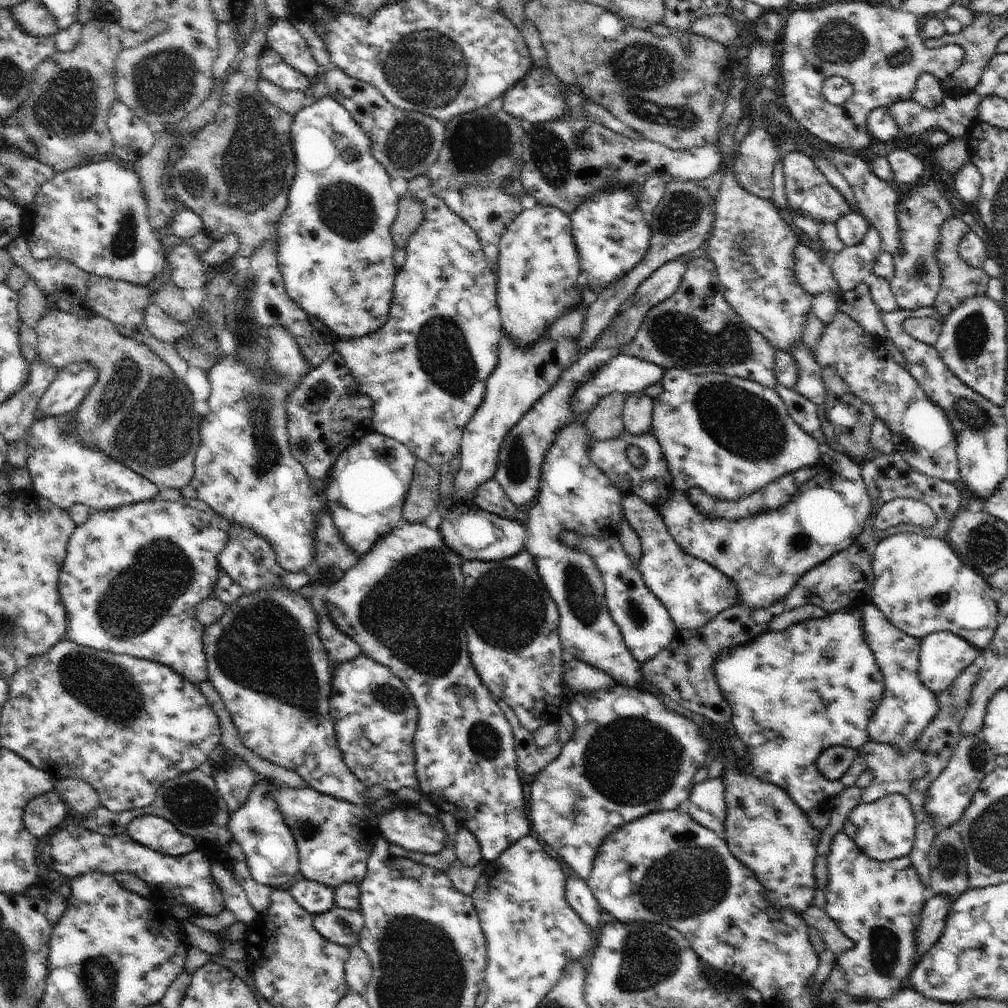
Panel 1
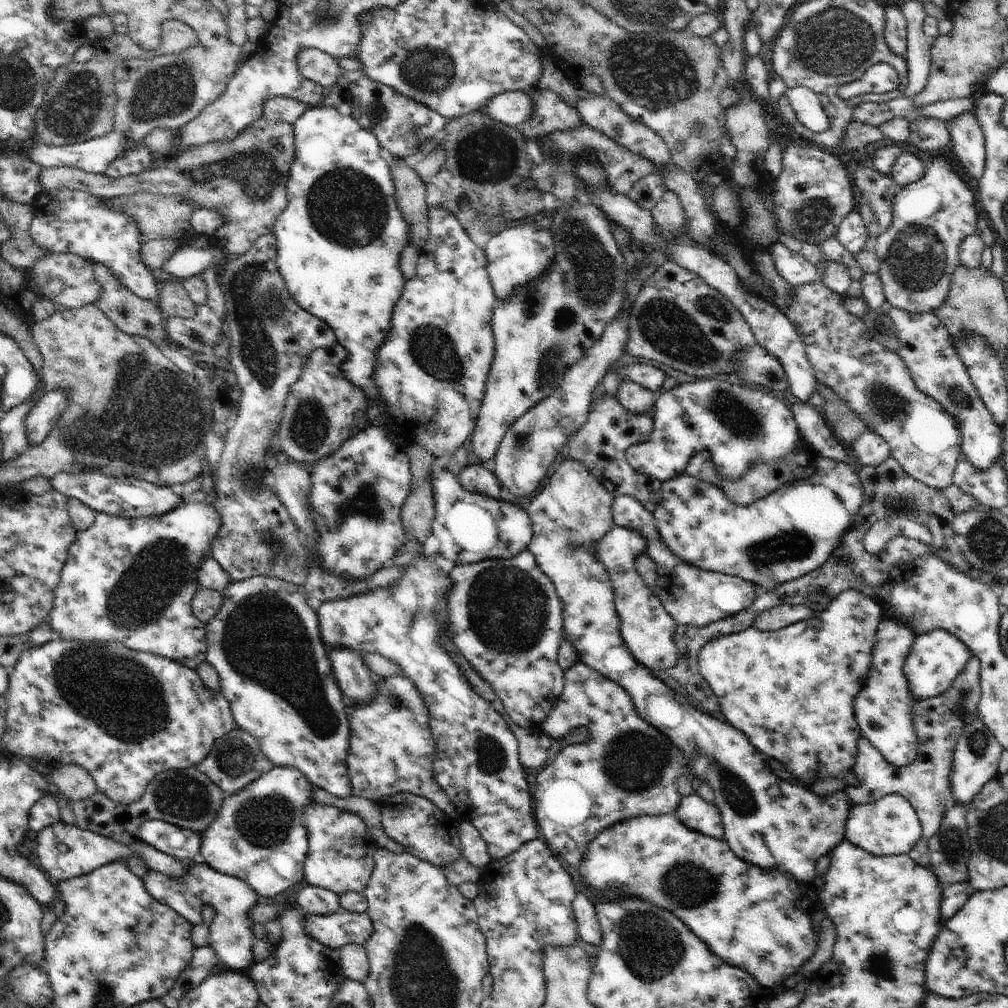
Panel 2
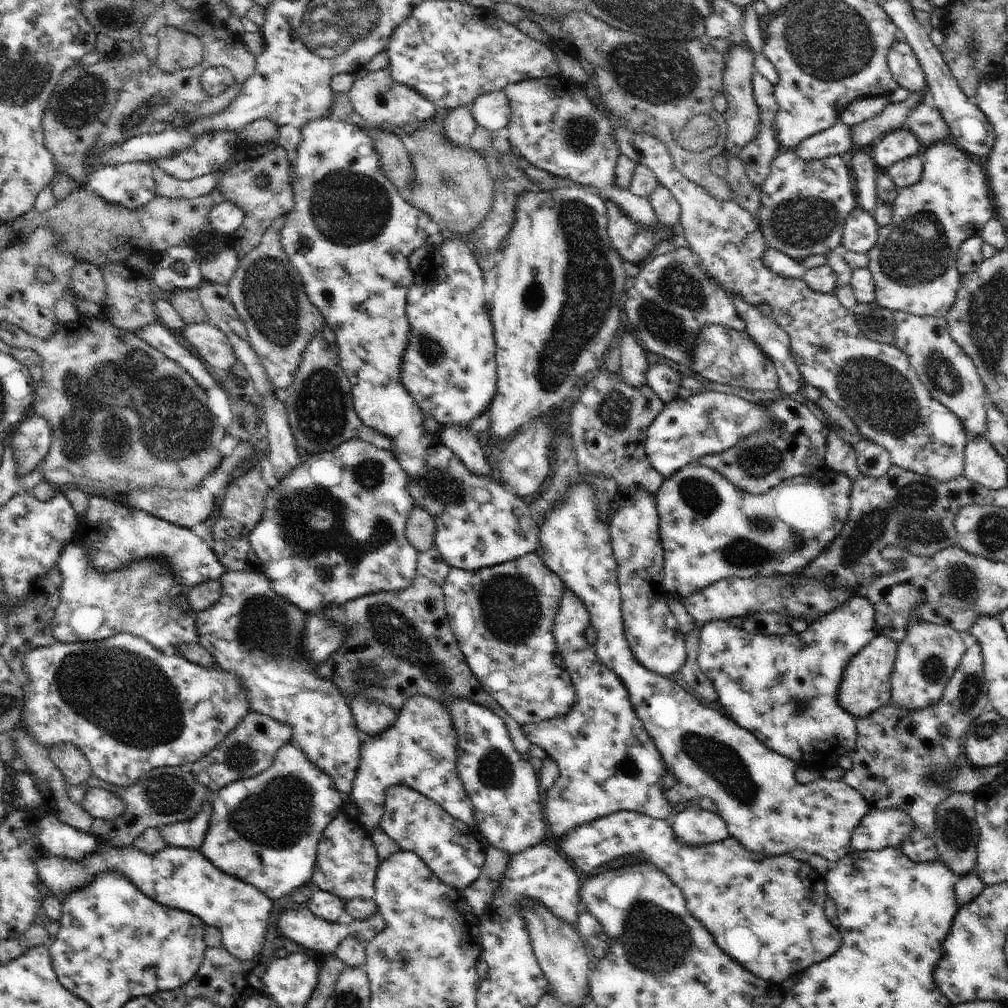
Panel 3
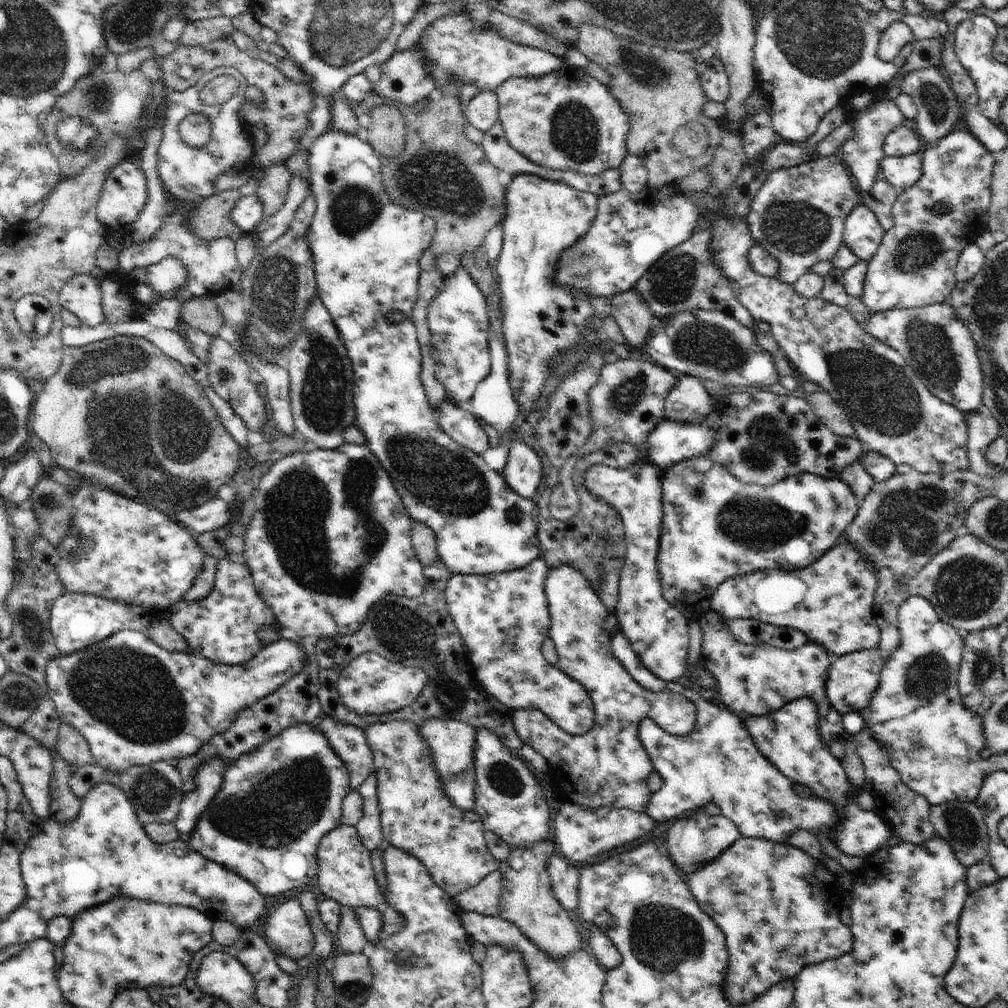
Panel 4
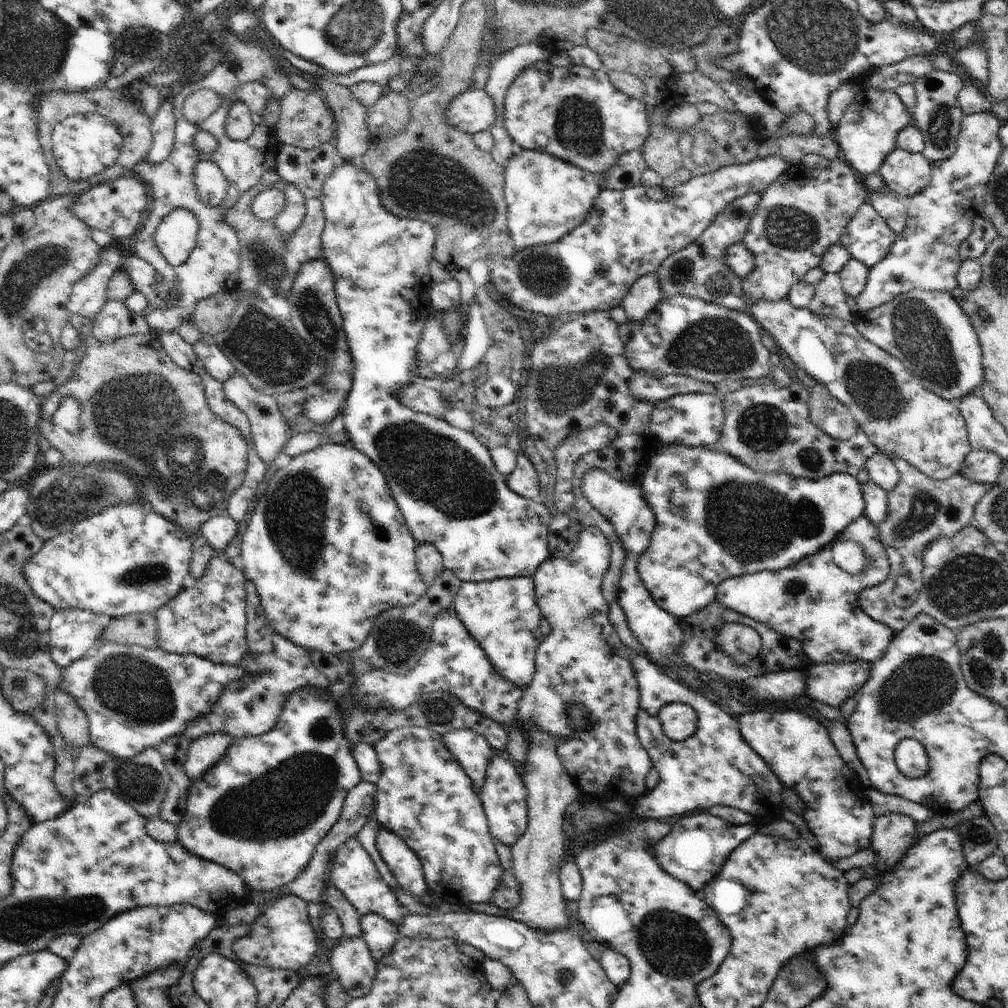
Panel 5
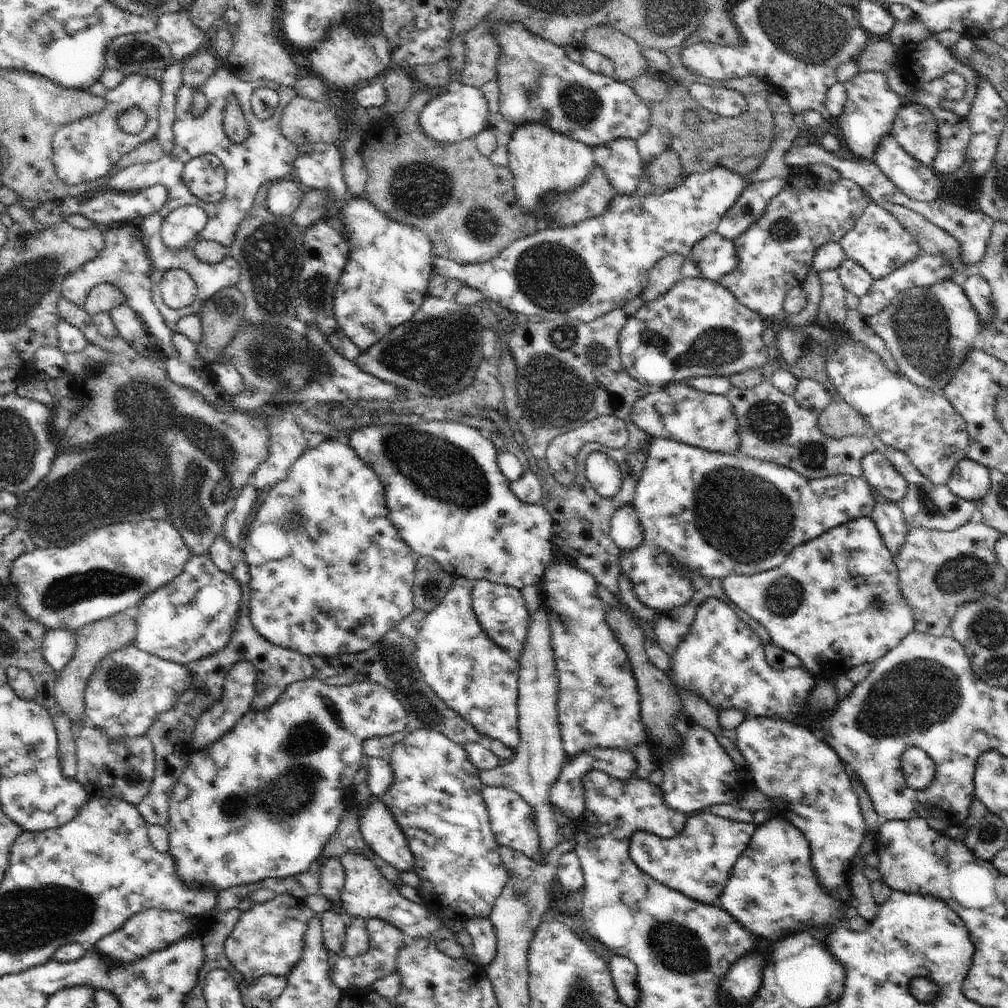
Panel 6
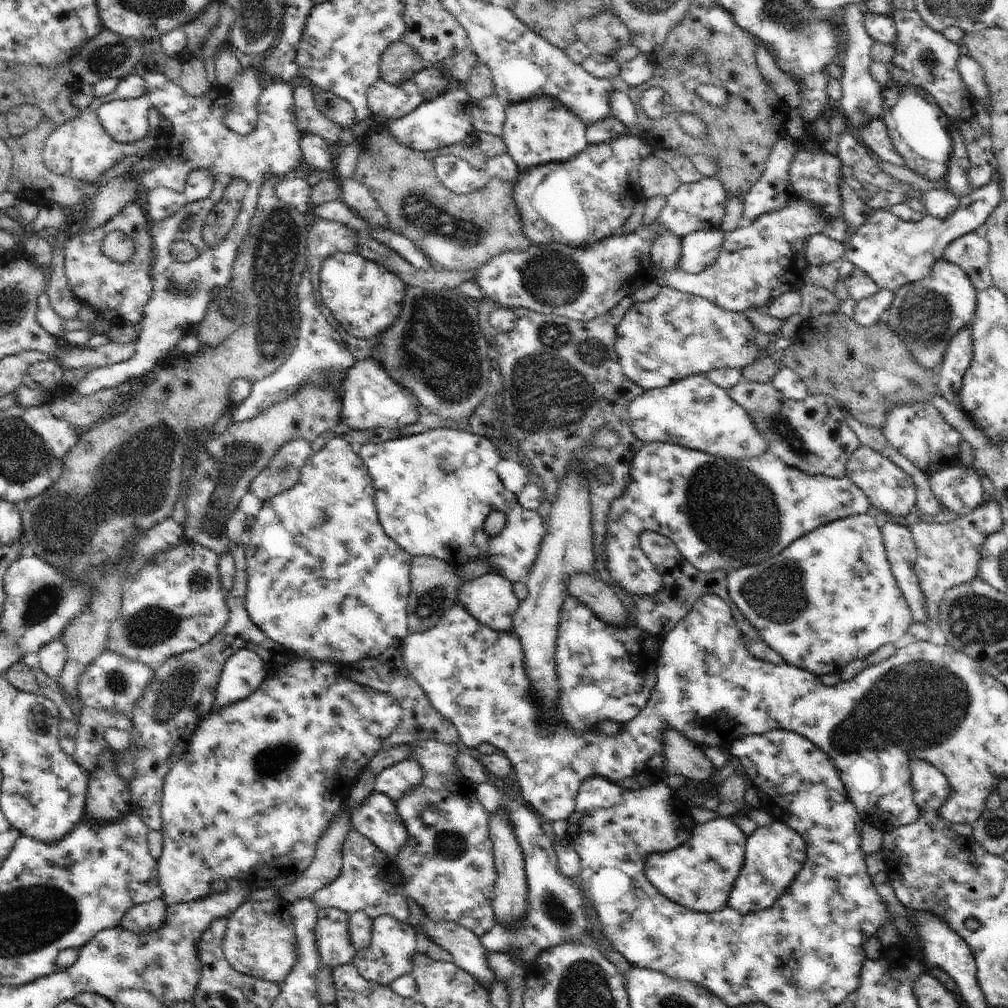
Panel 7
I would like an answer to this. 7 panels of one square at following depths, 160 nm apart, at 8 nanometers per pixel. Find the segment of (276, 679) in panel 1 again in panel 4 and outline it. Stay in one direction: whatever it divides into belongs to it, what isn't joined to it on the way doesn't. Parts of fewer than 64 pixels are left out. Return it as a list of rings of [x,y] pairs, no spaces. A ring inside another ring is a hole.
[[[228,556],[217,564],[212,592],[197,601],[178,601],[171,606],[168,617],[172,628],[186,639],[192,653],[224,665],[248,662],[266,646],[259,639],[259,632],[265,626],[271,629],[280,627],[272,610],[256,592],[246,563],[233,563]],[[328,716],[318,728],[328,737],[330,746],[347,766],[351,776],[350,791],[359,789],[375,770],[373,752],[365,732],[353,726],[337,725]]]

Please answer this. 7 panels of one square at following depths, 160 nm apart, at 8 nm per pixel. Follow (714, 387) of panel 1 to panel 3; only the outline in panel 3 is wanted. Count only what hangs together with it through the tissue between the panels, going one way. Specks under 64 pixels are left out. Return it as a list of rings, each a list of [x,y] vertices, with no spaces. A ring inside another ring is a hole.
[[[700,392],[693,396],[679,395],[664,404],[647,431],[644,444],[650,466],[664,479],[705,455],[714,455],[730,450],[736,442],[748,438],[758,430],[778,430],[780,424],[772,420],[771,408],[764,410],[764,403],[749,402],[734,394]]]

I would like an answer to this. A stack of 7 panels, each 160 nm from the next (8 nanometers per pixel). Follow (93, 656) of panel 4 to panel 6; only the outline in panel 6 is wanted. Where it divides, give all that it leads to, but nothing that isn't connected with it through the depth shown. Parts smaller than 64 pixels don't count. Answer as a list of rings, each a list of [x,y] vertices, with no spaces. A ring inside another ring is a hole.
[[[133,645],[108,654],[92,672],[84,692],[86,723],[108,734],[112,740],[144,736],[159,713],[172,708],[176,698],[192,684],[186,665],[148,654]]]

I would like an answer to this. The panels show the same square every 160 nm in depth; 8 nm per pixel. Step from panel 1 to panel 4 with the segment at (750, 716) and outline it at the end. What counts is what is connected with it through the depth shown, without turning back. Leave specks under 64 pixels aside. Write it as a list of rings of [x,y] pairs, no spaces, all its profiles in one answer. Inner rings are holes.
[[[710,611],[698,623],[703,633],[701,664],[716,679],[716,688],[729,711],[734,714],[744,712],[744,716],[764,716],[810,694],[811,699],[818,704],[819,729],[825,745],[829,746],[834,738],[846,735],[842,715],[833,708],[824,692],[826,674],[833,658],[822,645],[806,643],[795,651],[786,652],[770,645],[745,645],[734,640],[723,620],[717,613]]]

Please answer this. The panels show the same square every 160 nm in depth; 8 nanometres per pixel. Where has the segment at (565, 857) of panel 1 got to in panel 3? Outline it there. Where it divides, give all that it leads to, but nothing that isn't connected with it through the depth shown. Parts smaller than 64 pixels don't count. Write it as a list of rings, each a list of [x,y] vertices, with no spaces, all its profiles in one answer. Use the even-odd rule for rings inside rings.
[[[565,588],[564,596],[562,596],[560,606],[558,606],[558,612],[556,612],[553,634],[555,639],[554,642],[556,642],[556,654],[564,661],[564,669],[568,672],[568,674],[570,674],[572,686],[574,686],[574,690],[577,692],[576,698],[574,698],[576,702],[574,702],[572,710],[570,710],[566,716],[556,716],[556,718],[544,720],[542,723],[522,725],[522,731],[524,732],[526,738],[530,740],[531,745],[537,745],[544,748],[548,757],[550,756],[550,758],[554,759],[558,765],[558,769],[560,769],[560,774],[554,784],[543,792],[546,797],[546,800],[543,801],[544,818],[546,824],[550,826],[549,840],[557,847],[562,844],[562,840],[560,840],[560,838],[564,838],[570,830],[574,830],[574,828],[578,828],[578,826],[582,826],[582,824],[588,824],[588,822],[594,822],[600,818],[610,816],[610,814],[618,813],[620,811],[635,811],[646,814],[654,819],[671,820],[671,812],[673,810],[672,806],[670,806],[670,802],[666,800],[666,792],[664,788],[660,785],[660,780],[662,780],[665,773],[668,772],[666,764],[664,764],[664,760],[662,760],[662,754],[658,752],[656,746],[654,746],[654,742],[652,742],[652,738],[650,738],[648,732],[644,729],[642,722],[635,714],[633,705],[630,701],[630,694],[628,694],[626,686],[622,684],[622,680],[620,680],[620,678],[618,678],[616,674],[610,670],[610,668],[606,668],[606,666],[600,662],[598,656],[596,656],[594,645],[588,644],[588,640],[584,638],[586,629],[589,627],[590,612],[588,612],[588,608],[584,606],[584,602],[580,602],[580,598],[576,598],[576,594],[574,594],[572,590]]]

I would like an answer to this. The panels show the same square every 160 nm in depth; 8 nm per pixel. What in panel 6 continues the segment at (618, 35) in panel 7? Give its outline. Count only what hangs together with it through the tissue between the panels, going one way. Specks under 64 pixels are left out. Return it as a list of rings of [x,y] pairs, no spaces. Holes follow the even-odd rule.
[[[594,25],[591,26],[584,34],[582,48],[600,53],[602,56],[609,58],[613,62],[615,68],[613,78],[618,81],[626,79],[638,78],[644,74],[648,74],[648,62],[642,56],[642,50],[648,46],[642,46],[639,42],[633,41],[628,35],[616,30],[613,26]]]

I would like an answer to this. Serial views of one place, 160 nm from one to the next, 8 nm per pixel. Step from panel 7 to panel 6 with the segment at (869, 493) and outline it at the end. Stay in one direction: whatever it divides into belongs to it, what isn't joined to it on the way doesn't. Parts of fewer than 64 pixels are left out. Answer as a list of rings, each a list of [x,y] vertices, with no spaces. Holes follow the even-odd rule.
[[[874,451],[866,454],[860,462],[863,478],[889,502],[900,503],[906,496],[908,486],[904,476],[888,461],[882,452]]]

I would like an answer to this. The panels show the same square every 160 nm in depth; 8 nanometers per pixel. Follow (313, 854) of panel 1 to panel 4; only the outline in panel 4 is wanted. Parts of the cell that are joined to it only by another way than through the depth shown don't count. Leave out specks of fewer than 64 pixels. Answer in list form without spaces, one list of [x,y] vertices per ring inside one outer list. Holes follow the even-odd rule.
[[[338,825],[322,838],[317,848],[319,871],[318,886],[326,897],[336,900],[341,905],[376,909],[387,902],[386,895],[376,880],[371,852],[362,844],[356,827]]]

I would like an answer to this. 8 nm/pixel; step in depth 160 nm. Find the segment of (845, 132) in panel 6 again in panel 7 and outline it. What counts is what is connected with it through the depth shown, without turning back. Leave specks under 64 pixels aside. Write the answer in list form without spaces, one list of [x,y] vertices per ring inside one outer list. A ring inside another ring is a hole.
[[[847,4],[844,7],[843,19],[846,23],[849,38],[848,48],[841,58],[843,78],[841,79],[843,97],[838,103],[840,110],[849,126],[855,134],[860,130],[860,126],[866,126],[874,118],[882,118],[882,89],[883,87],[872,78],[870,74],[870,64],[872,64],[871,50],[875,41],[866,33],[864,28],[864,11],[859,7],[860,4]]]

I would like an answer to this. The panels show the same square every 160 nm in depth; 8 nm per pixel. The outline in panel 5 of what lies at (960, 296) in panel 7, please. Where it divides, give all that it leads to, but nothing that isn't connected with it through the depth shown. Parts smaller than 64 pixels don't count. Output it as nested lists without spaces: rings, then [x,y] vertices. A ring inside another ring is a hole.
[[[916,288],[895,296],[874,310],[854,312],[850,321],[864,338],[900,360],[924,388],[939,397],[956,403],[965,394],[980,391],[985,379],[980,339],[971,318],[952,296],[951,291],[928,292]]]

